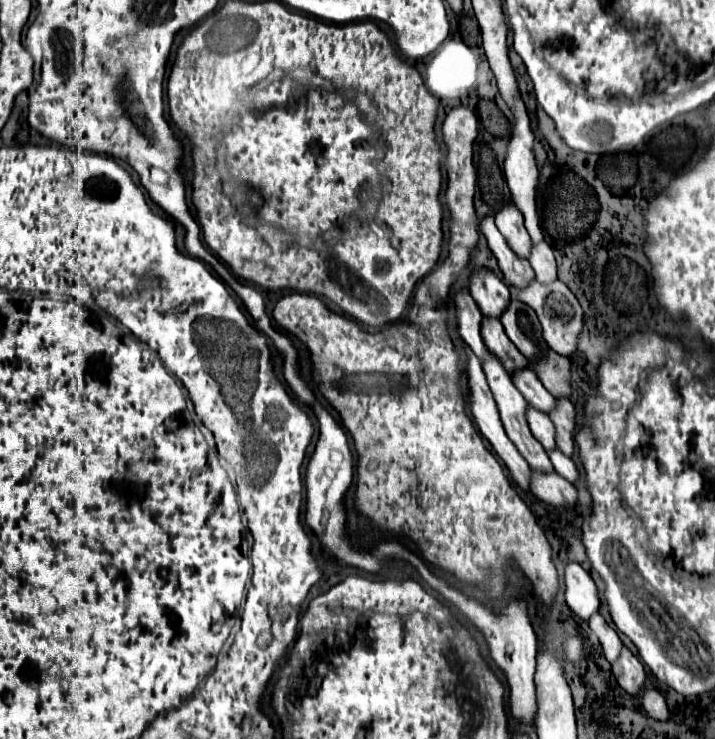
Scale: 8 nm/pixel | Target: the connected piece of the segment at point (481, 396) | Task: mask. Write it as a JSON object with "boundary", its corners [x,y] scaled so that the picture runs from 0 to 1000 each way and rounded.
{"boundary":[[[653,470],[653,483],[656,483],[656,491],[653,491],[653,499],[656,499],[656,526],[659,526],[659,559],[664,564],[664,572],[673,583],[673,589],[687,599],[687,605],[692,608],[692,613],[703,621],[703,627],[709,629],[717,651],[731,662],[731,664],[740,664],[740,637],[743,632],[737,629],[737,624],[729,618],[729,613],[723,610],[723,605],[712,597],[706,581],[703,581],[703,572],[701,572],[701,564],[698,564],[698,556],[695,556],[695,548],[692,548],[692,540],[690,540],[690,532],[684,529],[684,521],[681,521],[681,513],[678,513],[678,505],[673,499],[673,491],[670,486],[662,480],[662,475]]]}

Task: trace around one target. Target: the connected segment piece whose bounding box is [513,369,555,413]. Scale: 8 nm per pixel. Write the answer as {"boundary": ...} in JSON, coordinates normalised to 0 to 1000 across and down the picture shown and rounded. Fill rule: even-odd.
{"boundary":[[[743,499],[720,502],[717,518],[731,532],[731,537],[740,543],[740,548],[751,551],[751,556],[762,556],[762,559],[773,556],[776,537],[759,524],[759,518],[751,513],[751,507],[745,507]]]}

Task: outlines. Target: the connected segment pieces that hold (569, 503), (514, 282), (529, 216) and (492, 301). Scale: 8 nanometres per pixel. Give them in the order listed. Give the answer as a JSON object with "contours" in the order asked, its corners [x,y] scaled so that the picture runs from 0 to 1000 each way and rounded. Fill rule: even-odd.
{"contours":[[[[745,637],[743,667],[771,686],[804,686],[807,683],[807,662],[779,640],[751,640]]],[[[681,291],[681,294],[673,299],[673,315],[681,321],[684,337],[687,337],[690,345],[695,348],[698,364],[703,367],[706,383],[709,383],[712,388],[734,388],[734,386],[740,386],[740,383],[748,378],[748,369],[745,369],[740,353],[737,353],[737,350],[726,350],[726,348],[712,337],[712,332],[709,332],[706,323],[703,323],[703,318],[701,318],[698,310],[692,307],[687,291]]],[[[723,137],[723,142],[720,142],[720,161],[723,161],[723,166],[717,169],[717,180],[715,180],[712,199],[709,199],[709,212],[706,212],[706,242],[709,242],[709,250],[715,256],[715,272],[731,288],[734,307],[737,307],[745,329],[754,329],[754,326],[762,323],[762,315],[759,315],[759,307],[757,307],[757,296],[754,296],[754,286],[751,286],[754,229],[751,229],[748,207],[745,207],[748,185],[745,185],[745,177],[743,177],[743,164],[737,158],[731,137]]],[[[687,364],[659,375],[659,402],[664,405],[676,429],[687,432],[701,432],[701,421],[706,421],[706,415],[715,410],[712,388],[701,383]]]]}

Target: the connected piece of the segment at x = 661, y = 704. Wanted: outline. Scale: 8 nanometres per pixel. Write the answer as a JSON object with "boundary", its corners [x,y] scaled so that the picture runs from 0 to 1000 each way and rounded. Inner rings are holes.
{"boundary":[[[902,932],[897,938],[897,954],[908,965],[908,970],[913,970],[919,976],[933,976],[936,973],[936,957],[930,951],[930,943],[922,935]]]}

